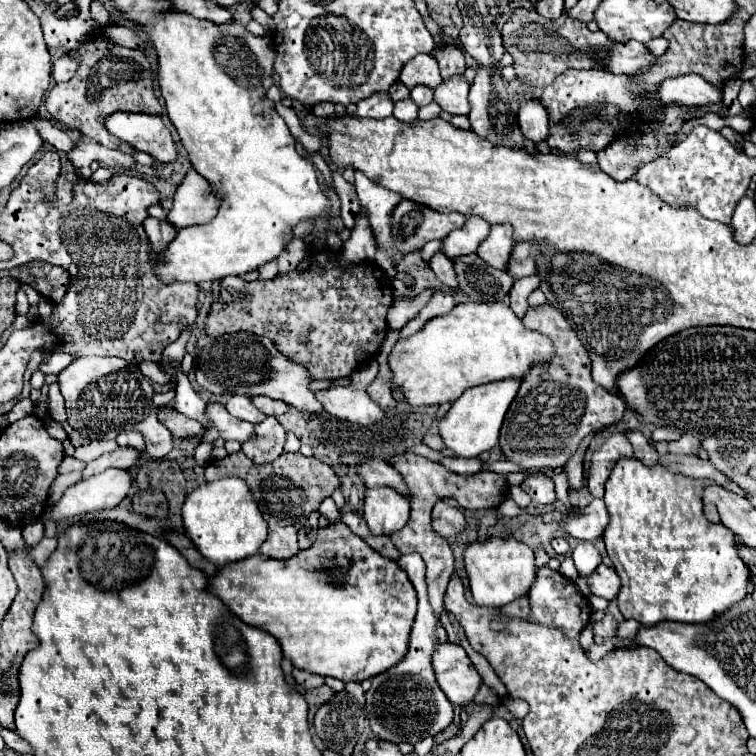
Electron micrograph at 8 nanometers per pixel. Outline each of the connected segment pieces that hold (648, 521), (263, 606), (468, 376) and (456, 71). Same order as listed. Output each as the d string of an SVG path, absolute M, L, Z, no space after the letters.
M620 457L616 463L606 481L604 505L610 513L610 523L602 537L622 581L616 601L626 619L636 619L642 625L656 625L658 621L706 623L746 597L750 575L736 551L734 533L720 523L710 523L702 511L706 485L704 481L674 475L664 467L644 467L636 457Z
M344 523L318 529L314 545L292 559L280 561L252 555L248 559L228 563L226 567L220 567L216 577L212 577L208 589L218 595L244 623L272 633L278 639L284 657L290 659L296 669L318 673L322 677L336 677L344 683L372 679L404 659L418 607L416 591L400 565L382 557Z
M460 303L450 313L430 319L420 331L410 337L400 337L392 347L388 357L388 367L392 371L392 391L400 391L404 401L412 407L422 405L442 405L446 401L456 401L466 389L502 381L508 377L524 377L532 363L548 361L554 353L552 341L536 331L528 331L514 311L504 303Z
M448 43L442 49L434 47L434 51L430 51L430 55L436 59L442 79L450 79L452 75L462 75L466 71L464 51L456 43Z

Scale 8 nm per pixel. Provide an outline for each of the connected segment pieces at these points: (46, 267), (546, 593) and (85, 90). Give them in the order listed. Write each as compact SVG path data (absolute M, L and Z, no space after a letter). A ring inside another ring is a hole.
M28 263L27 266L15 267L9 270L3 270L3 277L14 277L22 283L32 285L40 295L44 295L46 299L60 303L60 299L64 297L66 289L68 289L68 271L50 263ZM26 269L26 275L19 275L19 270Z
M542 567L536 573L536 583L530 587L530 615L528 621L534 621L544 627L554 627L564 631L570 639L578 639L584 625L590 621L592 607L588 599L584 599L576 587L572 587L572 581L566 579L562 573L552 571L550 567Z
M94 35L78 51L70 51L70 55L80 59L80 67L68 83L58 83L48 91L44 101L48 113L58 123L78 129L82 135L96 139L108 149L116 149L122 153L134 151L134 147L130 147L128 143L116 139L106 131L104 119L116 111L150 113L150 115L162 113L162 107L154 95L152 69L146 55L142 51L118 47L110 43L104 35ZM148 71L150 71L150 77L148 77Z

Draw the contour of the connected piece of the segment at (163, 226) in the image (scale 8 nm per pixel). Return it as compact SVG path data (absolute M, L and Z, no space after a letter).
M154 217L144 219L144 229L154 251L160 251L160 253L178 233L176 227L172 227L172 223L166 223L166 219L154 219Z

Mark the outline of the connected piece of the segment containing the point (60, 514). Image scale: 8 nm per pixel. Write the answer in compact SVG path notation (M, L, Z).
M106 469L68 487L62 499L52 507L50 513L44 515L44 519L60 521L116 507L128 495L132 483L134 477L130 471Z

